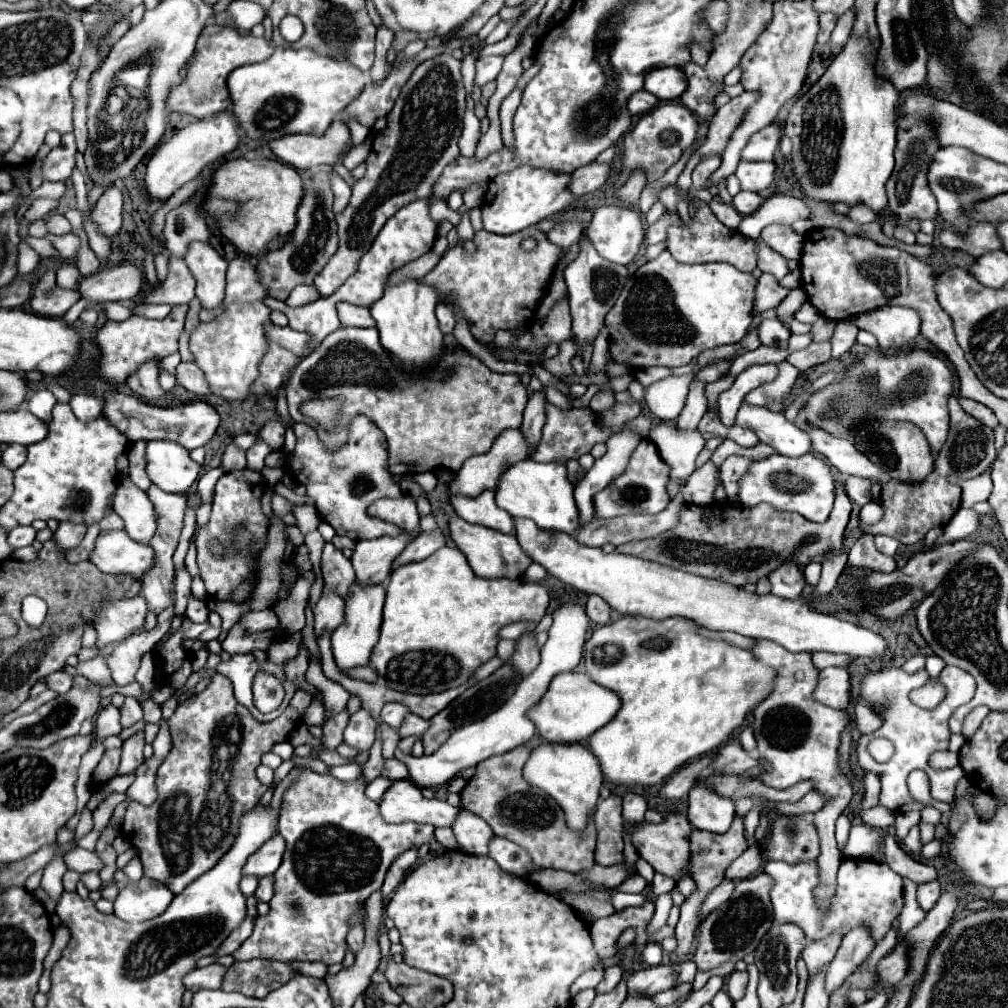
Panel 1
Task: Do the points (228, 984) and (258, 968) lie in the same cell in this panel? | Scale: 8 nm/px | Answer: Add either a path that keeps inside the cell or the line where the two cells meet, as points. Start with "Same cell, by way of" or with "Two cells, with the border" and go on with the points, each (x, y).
Same cell, by way of (244, 977)

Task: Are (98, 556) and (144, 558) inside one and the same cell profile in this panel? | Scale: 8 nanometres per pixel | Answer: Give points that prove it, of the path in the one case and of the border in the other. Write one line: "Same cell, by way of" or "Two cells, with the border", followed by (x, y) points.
Same cell, by way of (146, 556)

